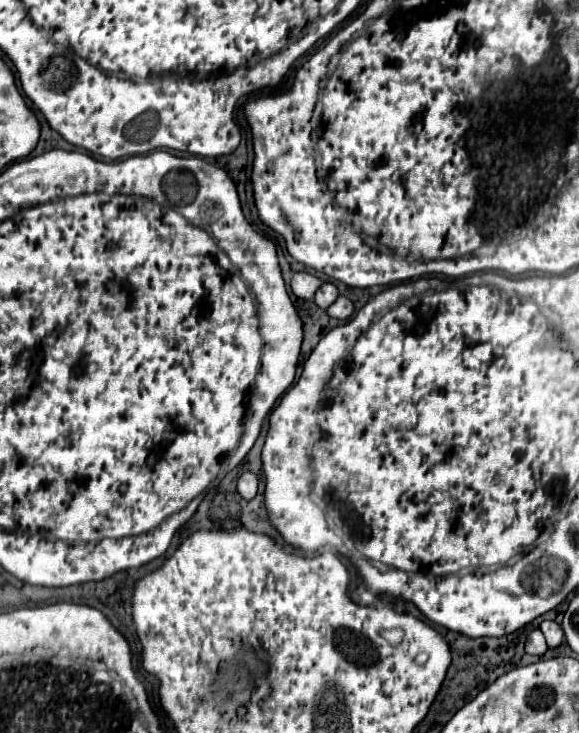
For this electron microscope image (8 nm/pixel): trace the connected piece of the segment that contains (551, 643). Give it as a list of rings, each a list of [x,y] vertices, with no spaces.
[[[541,622],[541,632],[545,634],[545,640],[547,640],[547,646],[549,648],[557,648],[561,642],[563,642],[563,628],[557,624],[557,622]]]

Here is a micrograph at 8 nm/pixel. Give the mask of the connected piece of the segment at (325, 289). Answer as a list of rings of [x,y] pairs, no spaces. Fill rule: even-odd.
[[[323,282],[321,284],[321,288],[317,290],[317,294],[315,294],[315,304],[319,306],[319,308],[329,308],[331,306],[331,302],[335,302],[335,298],[339,296],[339,292],[337,292],[337,286],[335,284],[331,284],[331,282]]]

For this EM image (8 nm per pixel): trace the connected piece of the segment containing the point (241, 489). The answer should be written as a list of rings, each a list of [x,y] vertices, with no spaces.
[[[243,472],[243,476],[237,480],[237,492],[241,494],[241,498],[245,500],[253,500],[257,494],[257,476],[253,472]]]

